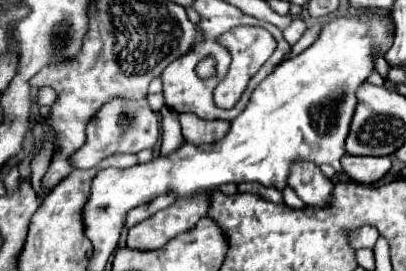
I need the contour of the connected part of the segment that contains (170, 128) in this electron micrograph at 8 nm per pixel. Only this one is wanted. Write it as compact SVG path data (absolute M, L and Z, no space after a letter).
M162 107L160 115L162 115L162 149L160 151L162 151L162 155L168 155L182 145L184 137L180 133L180 123L178 123L176 111L170 111L170 107Z

